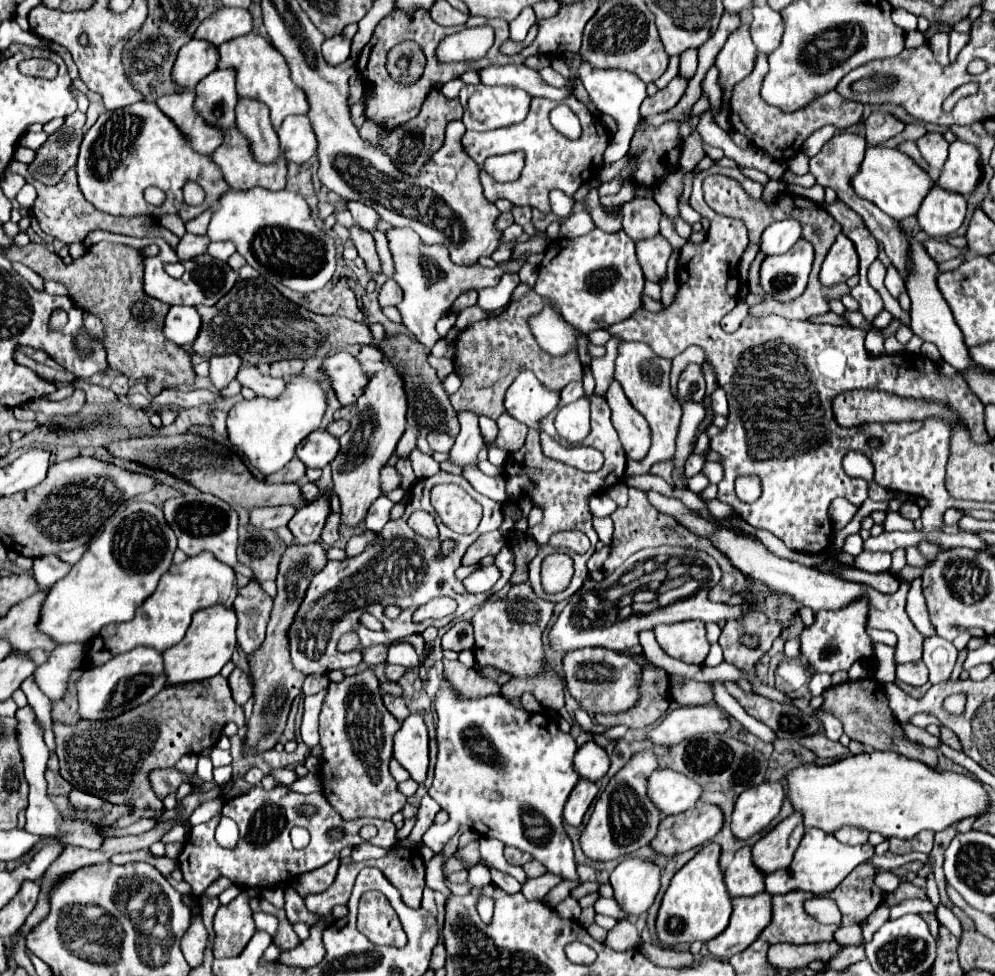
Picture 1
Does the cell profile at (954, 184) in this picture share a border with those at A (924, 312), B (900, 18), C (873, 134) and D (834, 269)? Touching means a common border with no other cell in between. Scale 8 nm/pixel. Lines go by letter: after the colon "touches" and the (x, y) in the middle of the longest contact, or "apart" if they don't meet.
A: apart
B: apart
C: apart
D: apart

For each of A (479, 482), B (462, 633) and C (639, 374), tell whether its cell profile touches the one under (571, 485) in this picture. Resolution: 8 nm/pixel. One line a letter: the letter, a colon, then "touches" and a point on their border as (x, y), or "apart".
A: touches (506, 488)
B: apart
C: touches (624, 467)

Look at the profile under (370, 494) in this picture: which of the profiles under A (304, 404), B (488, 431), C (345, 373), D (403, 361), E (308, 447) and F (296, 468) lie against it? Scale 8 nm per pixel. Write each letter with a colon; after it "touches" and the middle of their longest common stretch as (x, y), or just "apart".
A: apart
B: apart
C: touches (362, 392)
D: touches (404, 385)
E: touches (337, 452)
F: apart

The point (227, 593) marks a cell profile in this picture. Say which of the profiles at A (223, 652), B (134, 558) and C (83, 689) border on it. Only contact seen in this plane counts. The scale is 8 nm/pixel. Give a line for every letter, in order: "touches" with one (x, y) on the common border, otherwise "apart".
A: touches (191, 620)
B: touches (139, 604)
C: touches (138, 647)

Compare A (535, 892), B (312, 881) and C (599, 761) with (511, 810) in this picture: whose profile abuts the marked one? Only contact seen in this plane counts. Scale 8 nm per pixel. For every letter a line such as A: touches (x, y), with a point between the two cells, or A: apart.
A: touches (554, 874)
B: apart
C: touches (572, 764)

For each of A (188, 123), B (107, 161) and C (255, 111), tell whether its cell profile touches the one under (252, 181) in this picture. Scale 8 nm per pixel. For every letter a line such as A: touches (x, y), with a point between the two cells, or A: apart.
A: touches (219, 146)
B: touches (220, 171)
C: touches (251, 152)

